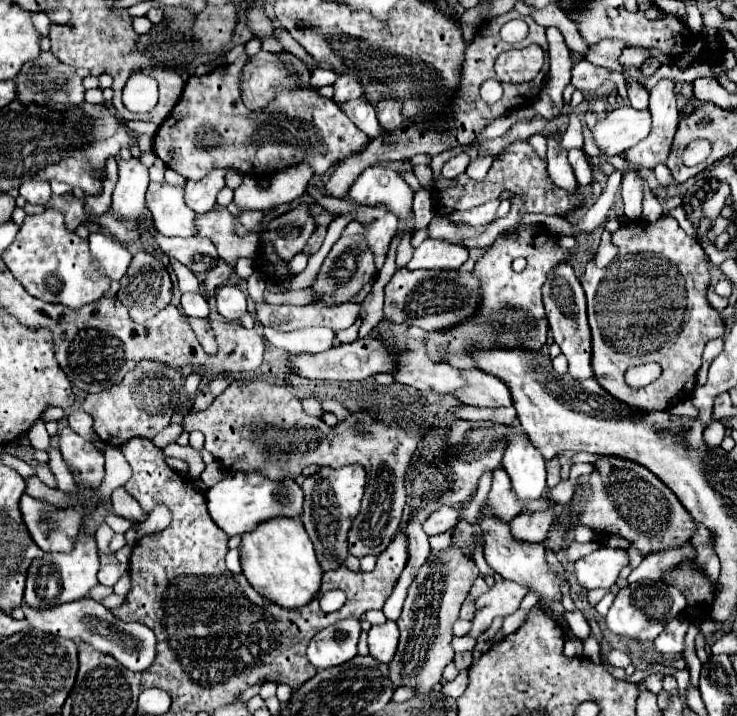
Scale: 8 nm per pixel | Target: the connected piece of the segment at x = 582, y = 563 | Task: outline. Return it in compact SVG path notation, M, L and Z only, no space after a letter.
M600 547L588 557L582 557L574 563L574 575L578 583L584 589L610 589L620 571L628 565L628 553L626 549L612 549L612 547Z

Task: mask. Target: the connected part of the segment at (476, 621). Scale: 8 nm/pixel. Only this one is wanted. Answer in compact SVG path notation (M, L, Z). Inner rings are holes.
M498 581L488 593L480 595L476 601L476 617L472 619L470 637L478 639L496 617L506 617L514 613L530 589L514 581Z

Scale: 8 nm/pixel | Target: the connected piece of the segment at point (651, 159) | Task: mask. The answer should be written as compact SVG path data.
M660 79L650 89L650 113L652 113L652 133L640 145L626 151L626 157L632 165L654 169L658 163L668 159L672 139L678 127L678 109L676 109L676 81Z

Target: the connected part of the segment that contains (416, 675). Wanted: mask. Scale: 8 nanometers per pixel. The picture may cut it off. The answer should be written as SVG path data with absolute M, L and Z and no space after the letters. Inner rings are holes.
M450 545L440 553L430 553L428 561L418 569L404 609L398 617L400 643L394 659L390 661L390 681L396 687L416 687L420 695L428 695L442 679L442 669L454 659L452 651L452 625L458 619L458 611L478 577L478 567L458 545Z

